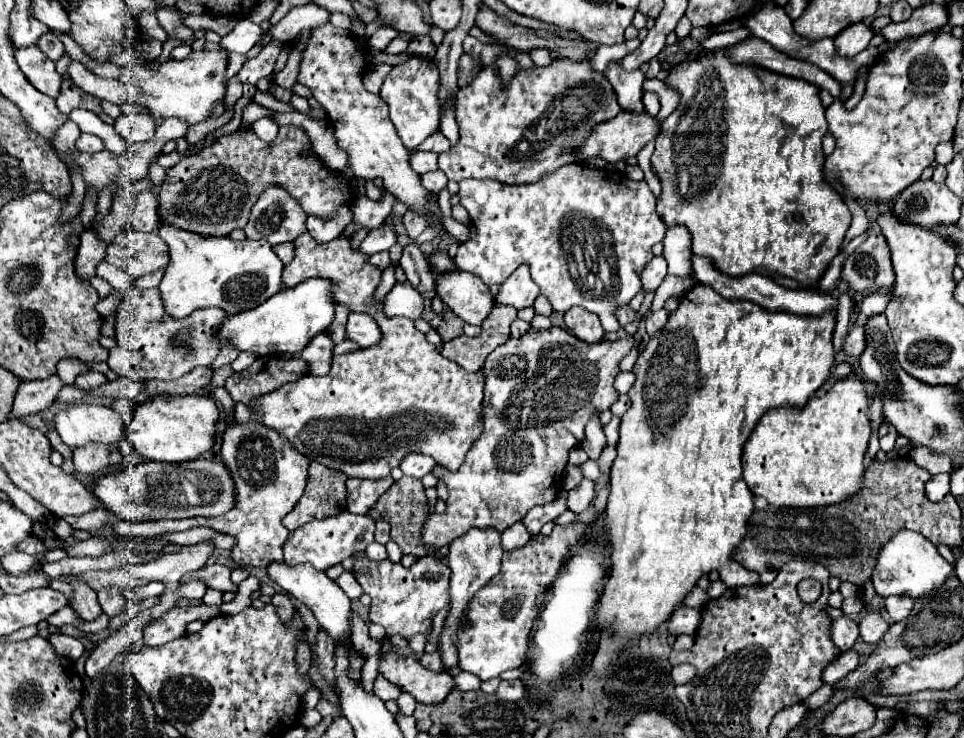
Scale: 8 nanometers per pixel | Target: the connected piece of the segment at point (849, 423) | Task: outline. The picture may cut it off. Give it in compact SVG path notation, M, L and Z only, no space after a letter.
M858 378L838 380L824 398L810 398L806 408L774 408L762 416L752 436L744 446L744 480L756 496L764 496L772 506L782 508L814 508L840 504L862 490L864 478L864 454L872 434L872 422L868 418L868 396L864 382Z

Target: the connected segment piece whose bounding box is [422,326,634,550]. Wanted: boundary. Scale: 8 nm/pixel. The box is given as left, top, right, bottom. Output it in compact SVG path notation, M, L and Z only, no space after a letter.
M552 326L550 330L528 330L528 334L524 334L522 338L518 338L518 340L516 340L516 338L510 338L506 344L498 346L498 350L492 350L492 352L488 354L484 366L482 366L482 374L484 374L482 434L480 434L480 438L474 440L474 444L470 446L468 454L466 454L466 460L464 460L464 464L458 468L458 472L450 474L448 470L444 470L444 468L440 468L440 466L436 466L436 468L432 470L434 476L440 476L440 478L446 482L450 496L448 496L446 512L444 512L444 514L432 512L432 514L426 518L426 522L424 522L424 526L422 526L422 542L424 542L426 546L432 546L434 550L440 550L442 546L448 546L454 538L466 534L466 530L470 530L472 526L478 526L478 528L488 528L488 526L490 526L490 528L496 528L498 532L504 532L510 524L522 520L522 516L526 516L526 512L528 512L532 506L552 502L554 498L530 498L530 494L534 496L540 488L552 486L552 484L558 482L560 474L564 472L564 468L566 468L566 464L568 464L568 452L570 452L570 448L578 446L578 444L584 440L584 426L594 418L594 414L602 414L602 412L610 410L610 406L618 400L618 392L616 392L616 388L614 388L614 380L616 380L616 376L620 374L620 360L632 350L632 346L634 346L634 340L626 340L626 338L616 340L616 342L586 344L586 342L574 338L572 334L568 334L566 330Z

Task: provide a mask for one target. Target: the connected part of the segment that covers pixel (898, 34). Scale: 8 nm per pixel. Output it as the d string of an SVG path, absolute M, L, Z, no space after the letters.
M928 4L914 10L914 14L900 24L890 22L886 28L876 30L878 36L884 40L904 40L904 38L916 38L920 34L926 34L938 26L948 24L948 12L940 4Z

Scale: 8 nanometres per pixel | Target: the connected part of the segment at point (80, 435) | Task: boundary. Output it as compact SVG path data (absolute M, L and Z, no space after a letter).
M70 404L70 408L66 406L54 416L54 424L62 442L70 448L78 448L88 442L118 446L124 434L122 418L102 404Z

